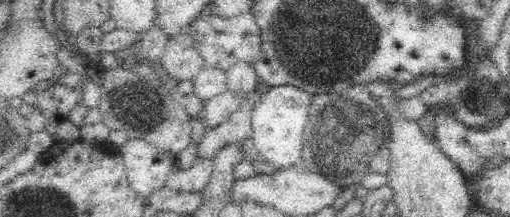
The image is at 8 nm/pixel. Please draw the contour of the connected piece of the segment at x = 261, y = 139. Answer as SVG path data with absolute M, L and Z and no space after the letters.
M287 85L271 87L265 94L259 95L257 102L249 115L251 122L251 142L253 148L259 154L260 158L270 162L274 168L288 169L301 163L301 154L303 148L303 132L307 119L309 118L310 104L312 96L306 91Z

